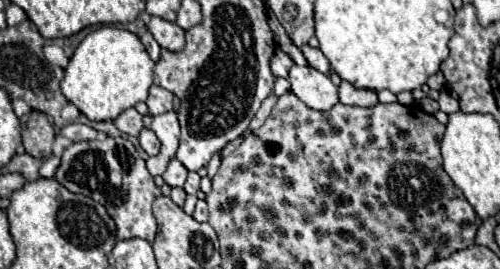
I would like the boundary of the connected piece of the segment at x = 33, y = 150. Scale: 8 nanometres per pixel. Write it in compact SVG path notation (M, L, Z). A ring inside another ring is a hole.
M31 110L29 114L21 116L21 128L23 128L23 146L27 154L33 158L47 160L51 156L51 146L55 138L53 124L47 120L43 112Z

